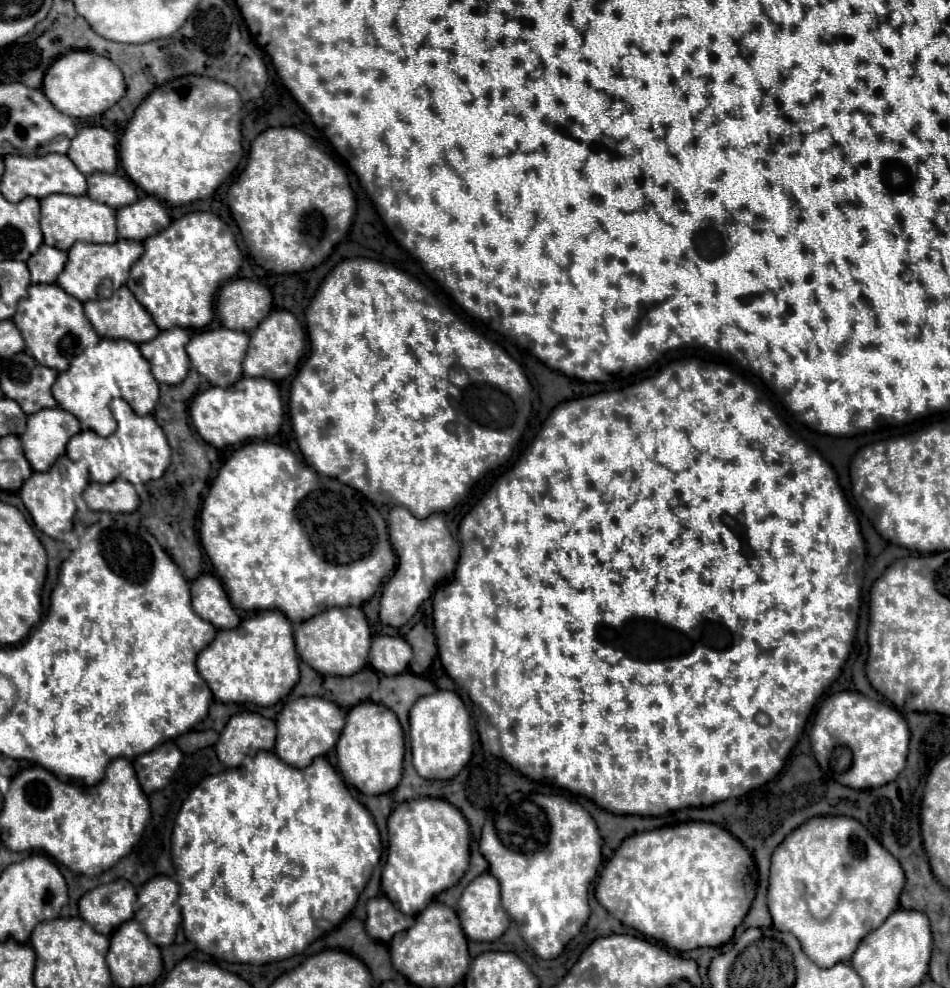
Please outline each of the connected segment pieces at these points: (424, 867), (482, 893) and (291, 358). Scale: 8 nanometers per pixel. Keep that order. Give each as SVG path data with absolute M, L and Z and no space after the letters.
M416 798L396 806L388 818L388 860L382 890L404 914L420 914L436 894L452 888L468 870L470 828L462 812L440 798Z
M490 872L480 874L464 888L456 912L464 934L474 942L492 942L500 938L510 924L500 904L498 880Z
M274 310L250 334L250 346L248 346L248 352L244 358L244 376L270 378L274 382L284 380L286 376L290 376L296 370L304 352L306 352L306 336L304 336L300 322L296 320L296 316L288 310Z

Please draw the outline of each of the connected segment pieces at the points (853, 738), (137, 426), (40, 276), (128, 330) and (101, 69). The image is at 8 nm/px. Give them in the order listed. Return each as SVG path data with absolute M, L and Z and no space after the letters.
M838 692L816 712L810 732L812 752L822 772L854 790L870 790L892 782L906 766L910 730L900 712L860 692Z
M114 400L112 402L112 412L118 422L118 428L114 434L102 438L94 432L80 432L76 434L68 446L66 446L66 456L72 462L80 462L90 470L90 480L94 482L112 482L116 478L124 478L132 484L148 482L148 480L158 480L170 466L170 446L168 440L154 420L154 416L138 416L124 400Z
M42 244L34 256L30 256L28 270L32 276L32 282L56 282L58 274L66 266L66 252Z
M122 286L118 292L114 292L114 296L108 300L86 302L84 310L100 338L114 338L114 340L122 338L122 340L128 340L134 344L142 344L142 342L148 342L150 338L156 338L160 334L160 328L154 324L148 310L134 298L134 294L130 294L130 290L126 286Z
M70 50L48 68L42 90L62 114L72 118L90 118L100 116L112 108L124 96L126 84L120 68L108 58L102 58L100 54L92 54L88 50Z

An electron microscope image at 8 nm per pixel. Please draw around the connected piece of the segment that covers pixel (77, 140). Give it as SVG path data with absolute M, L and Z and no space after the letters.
M86 126L72 138L68 158L86 176L94 172L114 174L118 168L116 136L102 126Z

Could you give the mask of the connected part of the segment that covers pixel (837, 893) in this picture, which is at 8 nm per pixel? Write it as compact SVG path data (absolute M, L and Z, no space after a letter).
M824 816L812 818L798 830L788 834L772 854L768 908L776 930L794 934L806 956L822 968L848 962L858 942L876 930L894 910L900 908L900 892L904 888L904 870L900 862L854 818Z

